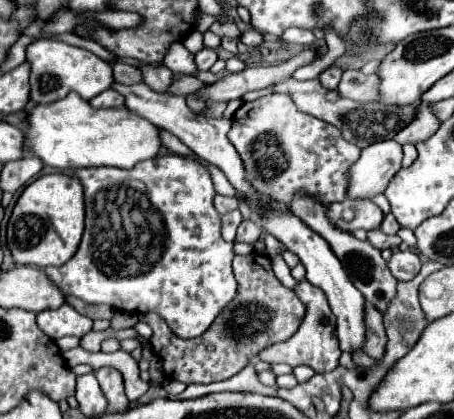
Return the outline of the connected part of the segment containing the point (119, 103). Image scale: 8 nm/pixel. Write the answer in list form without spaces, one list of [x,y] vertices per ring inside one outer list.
[[[107,89],[107,91],[103,91],[101,95],[95,95],[89,103],[91,103],[95,109],[101,109],[101,107],[109,109],[109,107],[123,107],[123,105],[125,105],[125,101],[121,99],[121,95],[119,95],[115,89]]]

